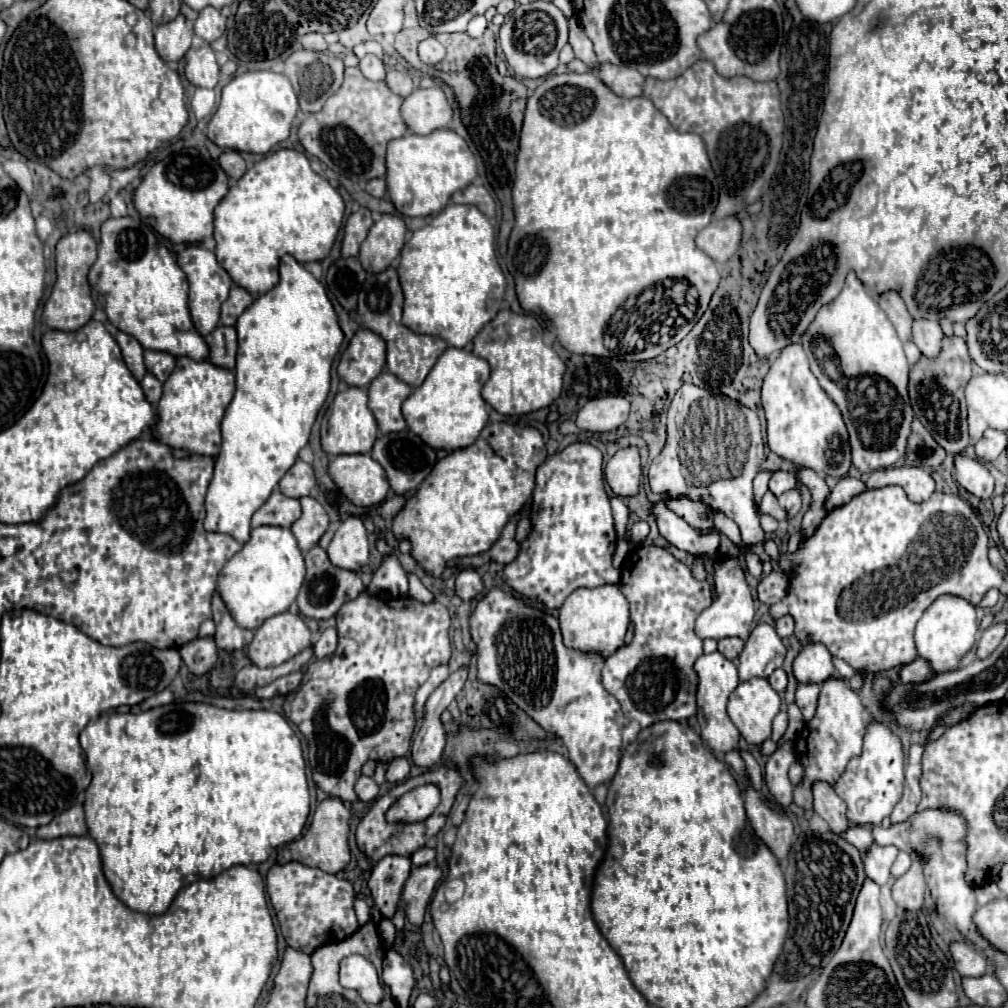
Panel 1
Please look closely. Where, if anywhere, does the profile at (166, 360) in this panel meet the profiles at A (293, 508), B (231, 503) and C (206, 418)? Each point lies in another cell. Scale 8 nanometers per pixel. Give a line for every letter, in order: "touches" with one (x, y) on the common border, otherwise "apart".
A: apart
B: apart
C: touches (172, 371)

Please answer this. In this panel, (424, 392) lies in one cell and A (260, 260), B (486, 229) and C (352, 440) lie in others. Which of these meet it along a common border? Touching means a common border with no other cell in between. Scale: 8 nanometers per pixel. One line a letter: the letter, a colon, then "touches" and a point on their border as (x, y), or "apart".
A: apart
B: touches (457, 347)
C: apart

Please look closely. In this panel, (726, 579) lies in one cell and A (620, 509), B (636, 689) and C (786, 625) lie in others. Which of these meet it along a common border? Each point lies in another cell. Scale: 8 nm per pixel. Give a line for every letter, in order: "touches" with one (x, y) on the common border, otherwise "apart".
A: apart
B: touches (700, 613)
C: apart

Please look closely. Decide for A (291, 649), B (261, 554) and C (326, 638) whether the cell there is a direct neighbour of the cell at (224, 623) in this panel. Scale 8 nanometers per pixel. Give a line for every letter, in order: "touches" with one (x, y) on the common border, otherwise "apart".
A: touches (249, 642)
B: touches (231, 613)
C: apart

